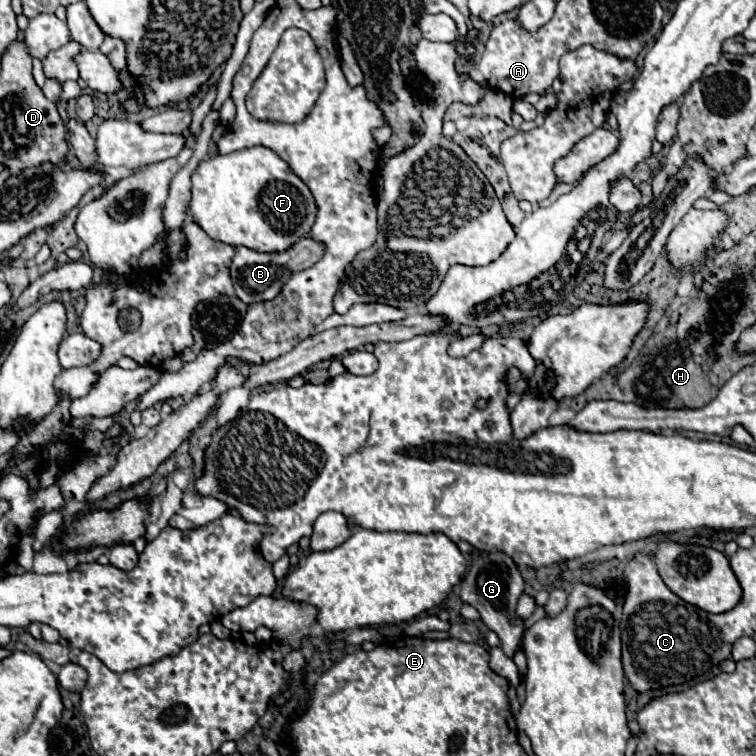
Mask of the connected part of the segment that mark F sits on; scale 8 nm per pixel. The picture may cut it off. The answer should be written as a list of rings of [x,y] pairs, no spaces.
[[[250,147],[230,155],[214,155],[206,161],[200,161],[192,175],[192,197],[188,203],[188,211],[194,221],[204,229],[208,237],[228,245],[244,245],[256,251],[284,251],[288,245],[302,239],[314,219],[316,219],[316,203],[310,201],[310,189],[292,173],[286,161],[282,161],[268,147]]]

